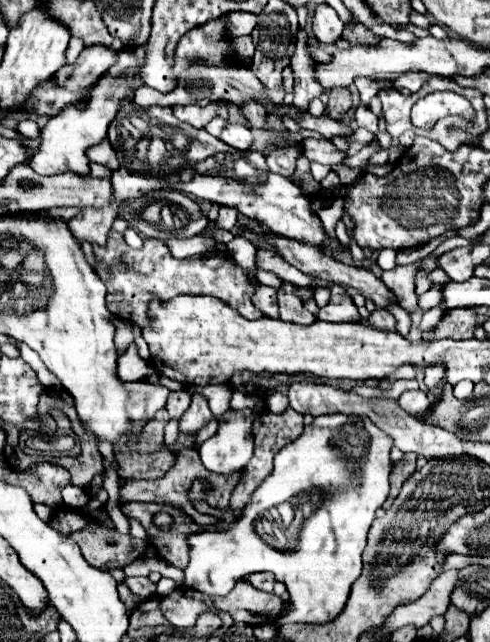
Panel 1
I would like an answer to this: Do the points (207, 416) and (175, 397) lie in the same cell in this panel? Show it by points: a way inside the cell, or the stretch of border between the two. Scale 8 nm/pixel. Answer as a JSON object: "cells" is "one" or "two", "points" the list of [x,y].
{"cells":"two","points":[[179,420],[182,418],[182,415],[186,413],[188,407],[190,406],[191,394]]}

